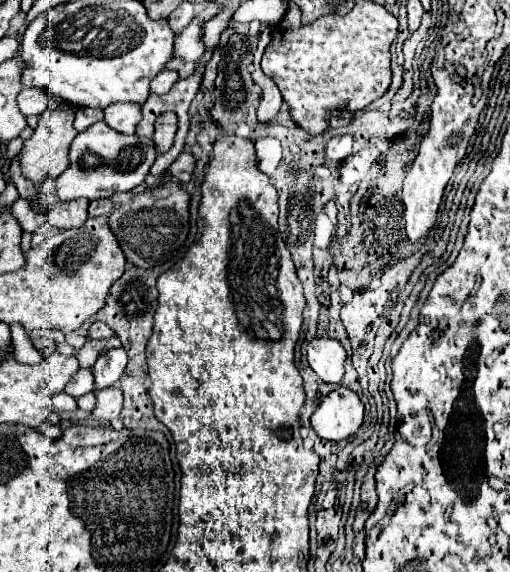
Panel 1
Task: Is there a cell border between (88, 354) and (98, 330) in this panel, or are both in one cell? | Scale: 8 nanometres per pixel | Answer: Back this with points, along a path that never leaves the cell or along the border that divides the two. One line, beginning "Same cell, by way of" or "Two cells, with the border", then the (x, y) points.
Two cells, with the border (89, 338), (93, 340), (104, 340), (112, 338), (115, 334)

